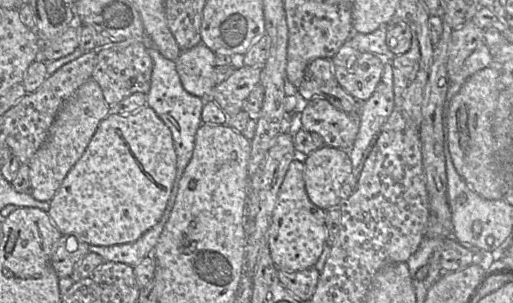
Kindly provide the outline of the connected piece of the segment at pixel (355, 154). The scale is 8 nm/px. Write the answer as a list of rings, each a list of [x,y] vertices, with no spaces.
[[[385,61],[381,79],[369,99],[360,103],[360,124],[355,141],[348,152],[352,167],[357,168],[364,152],[375,140],[395,109],[391,61]]]

